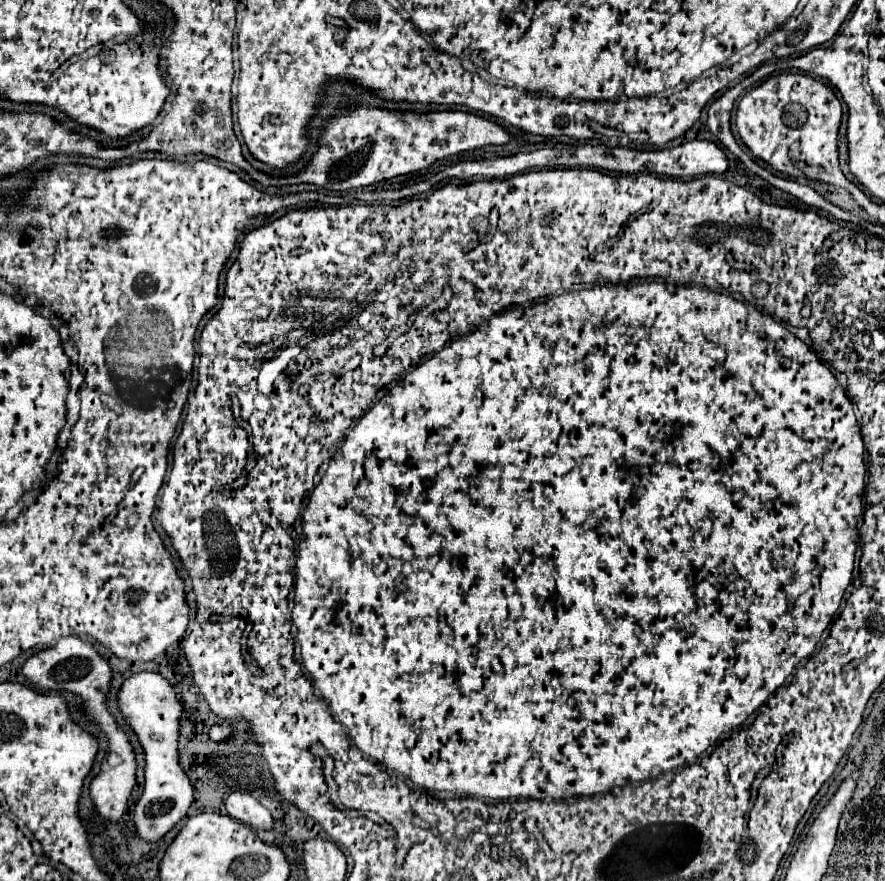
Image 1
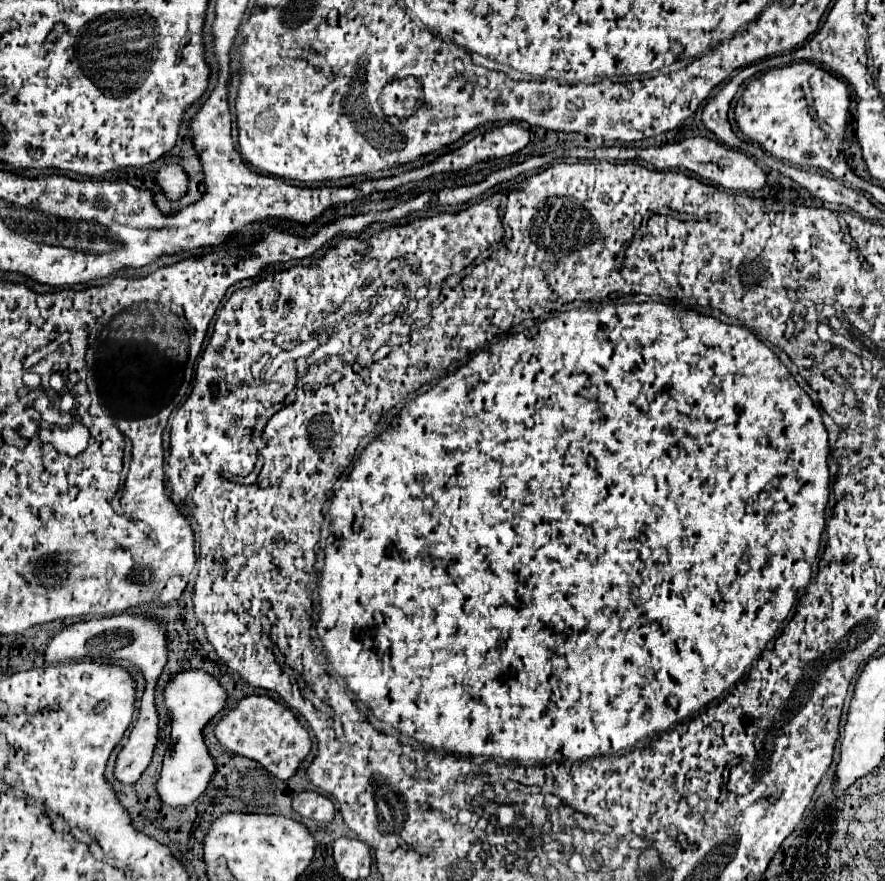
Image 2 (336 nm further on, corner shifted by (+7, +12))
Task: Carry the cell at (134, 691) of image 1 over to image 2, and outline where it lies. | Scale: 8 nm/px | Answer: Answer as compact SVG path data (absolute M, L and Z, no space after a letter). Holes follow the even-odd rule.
M189 668L189 670L177 672L175 676L169 678L169 682L163 688L163 698L165 698L169 718L171 718L173 746L163 758L163 770L161 770L161 776L155 784L155 788L165 806L177 808L177 806L187 806L187 804L195 802L205 792L205 788L215 772L215 762L209 756L201 730L225 706L227 694L213 676L209 676L203 670Z

